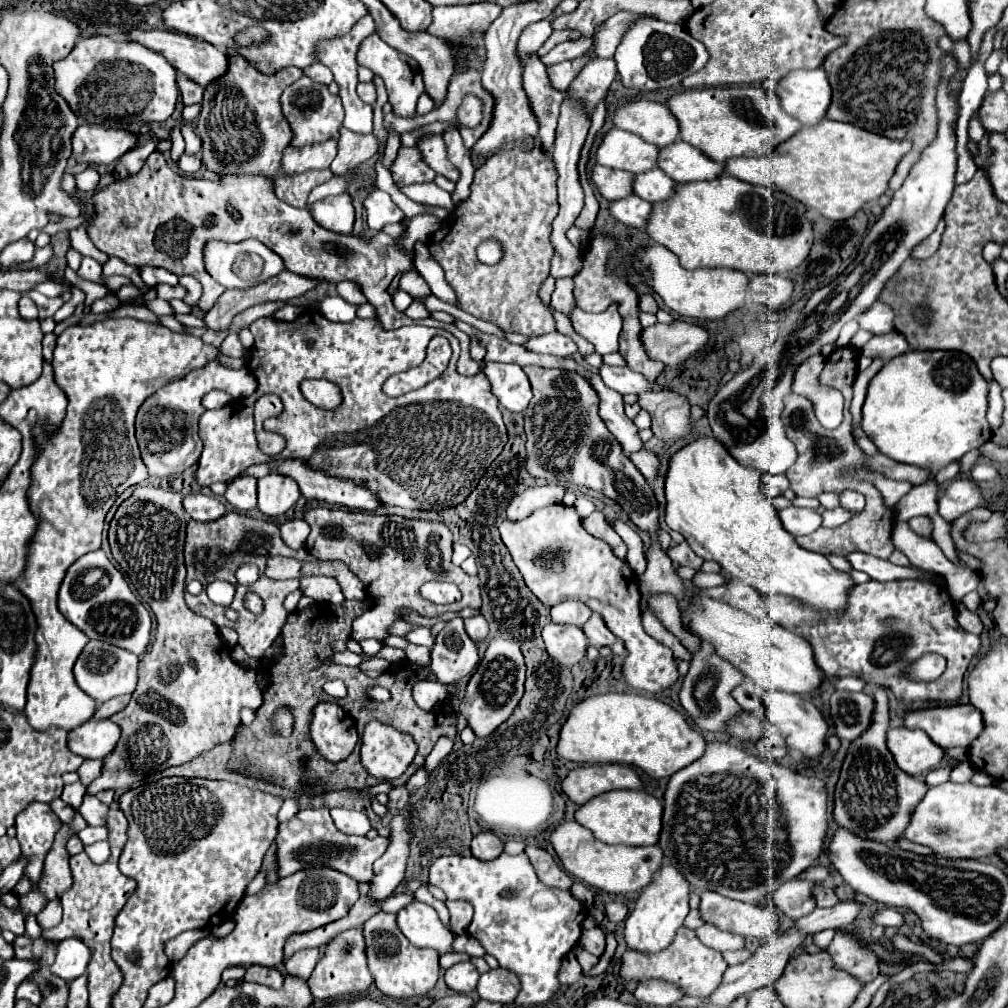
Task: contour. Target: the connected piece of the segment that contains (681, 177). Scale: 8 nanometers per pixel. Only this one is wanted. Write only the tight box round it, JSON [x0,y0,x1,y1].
[659,140,725,182]

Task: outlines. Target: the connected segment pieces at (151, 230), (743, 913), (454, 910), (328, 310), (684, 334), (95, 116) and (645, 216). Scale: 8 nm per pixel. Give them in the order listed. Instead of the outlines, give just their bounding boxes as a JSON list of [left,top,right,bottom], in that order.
[[87,152,441,330],[701,892,779,938],[445,900,473,934],[321,296,359,322],[641,320,709,366],[53,36,179,124],[611,194,653,228]]

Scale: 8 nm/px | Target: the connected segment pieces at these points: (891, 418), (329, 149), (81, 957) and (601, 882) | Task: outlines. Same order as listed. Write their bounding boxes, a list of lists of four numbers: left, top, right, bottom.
[[863,350,991,472],[283,138,337,172],[51,938,91,982],[551,822,663,894]]

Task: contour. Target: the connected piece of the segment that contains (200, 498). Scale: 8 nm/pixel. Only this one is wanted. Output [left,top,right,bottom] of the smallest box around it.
[183,494,227,522]

